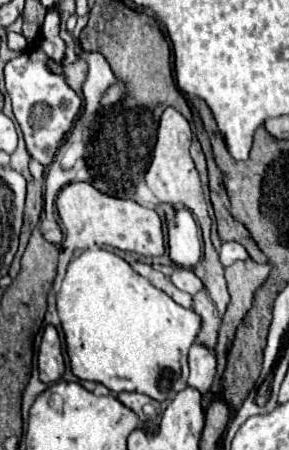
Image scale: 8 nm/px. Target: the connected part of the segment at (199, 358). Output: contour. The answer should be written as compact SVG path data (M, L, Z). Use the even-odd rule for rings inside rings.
M193 343L189 349L189 369L189 387L207 393L215 377L215 353L205 349L201 343Z

